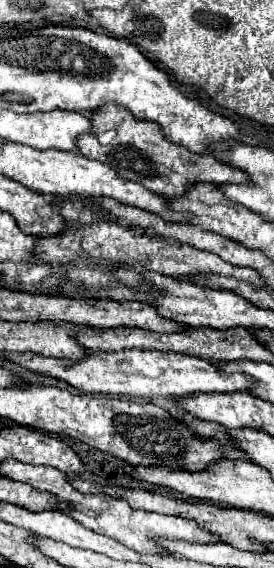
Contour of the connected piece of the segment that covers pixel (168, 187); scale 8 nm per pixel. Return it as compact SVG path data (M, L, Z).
M104 104L102 108L92 110L90 132L78 136L76 148L82 156L100 160L114 168L126 180L138 182L150 192L156 192L166 198L182 196L192 182L242 182L246 184L248 176L228 164L214 160L210 154L192 154L184 146L176 146L162 136L162 130L154 122L134 120L130 112L116 104Z

